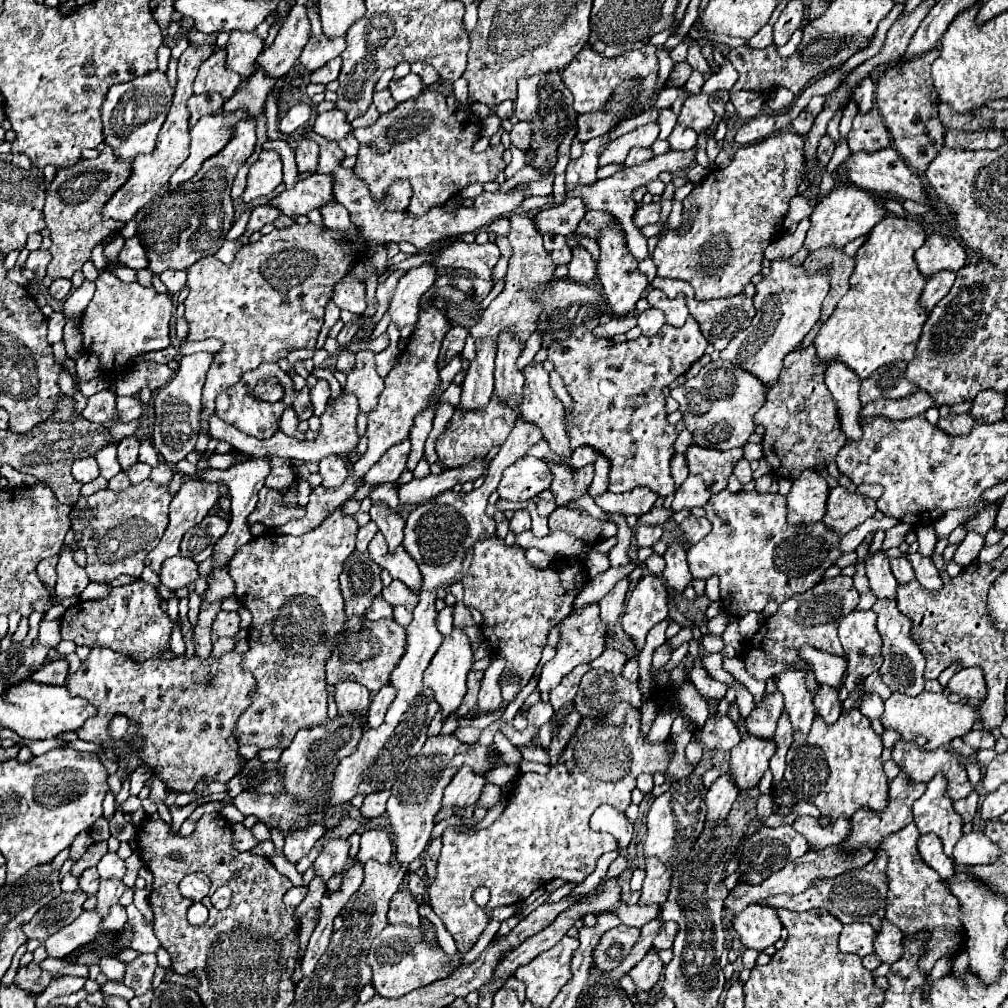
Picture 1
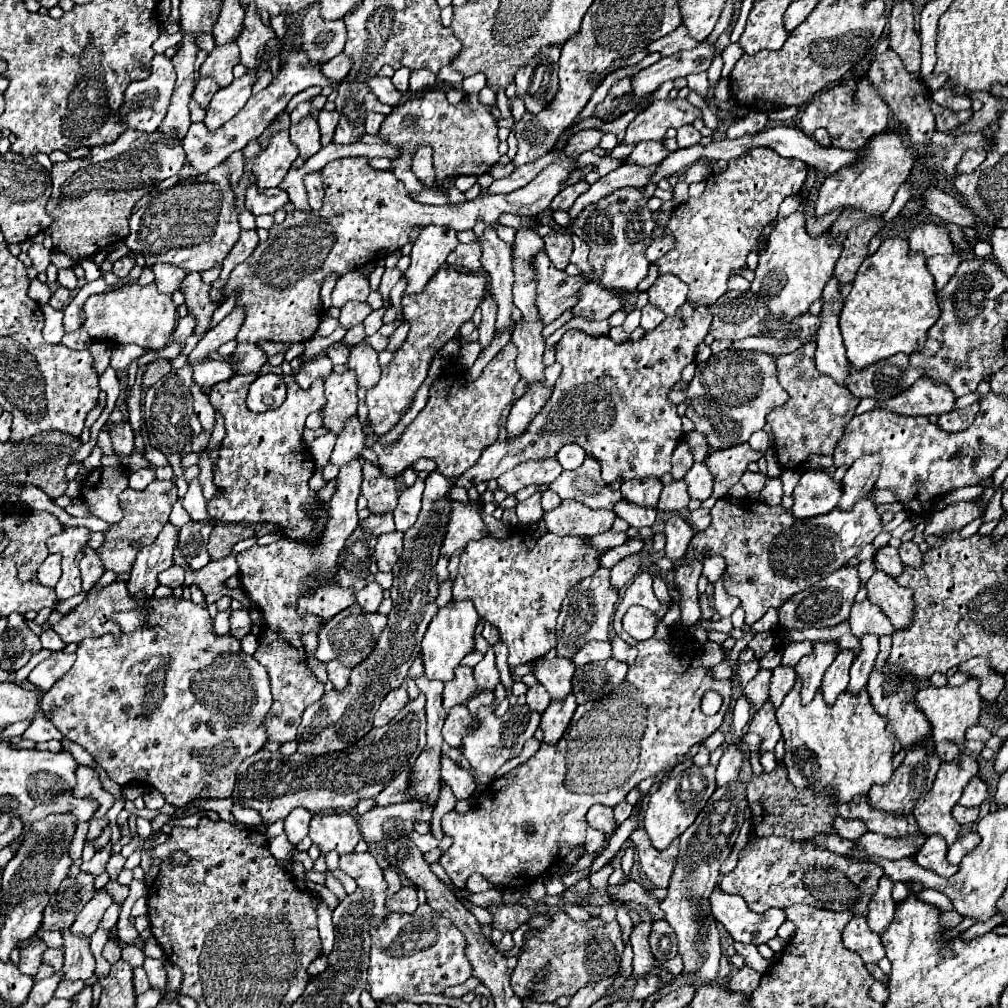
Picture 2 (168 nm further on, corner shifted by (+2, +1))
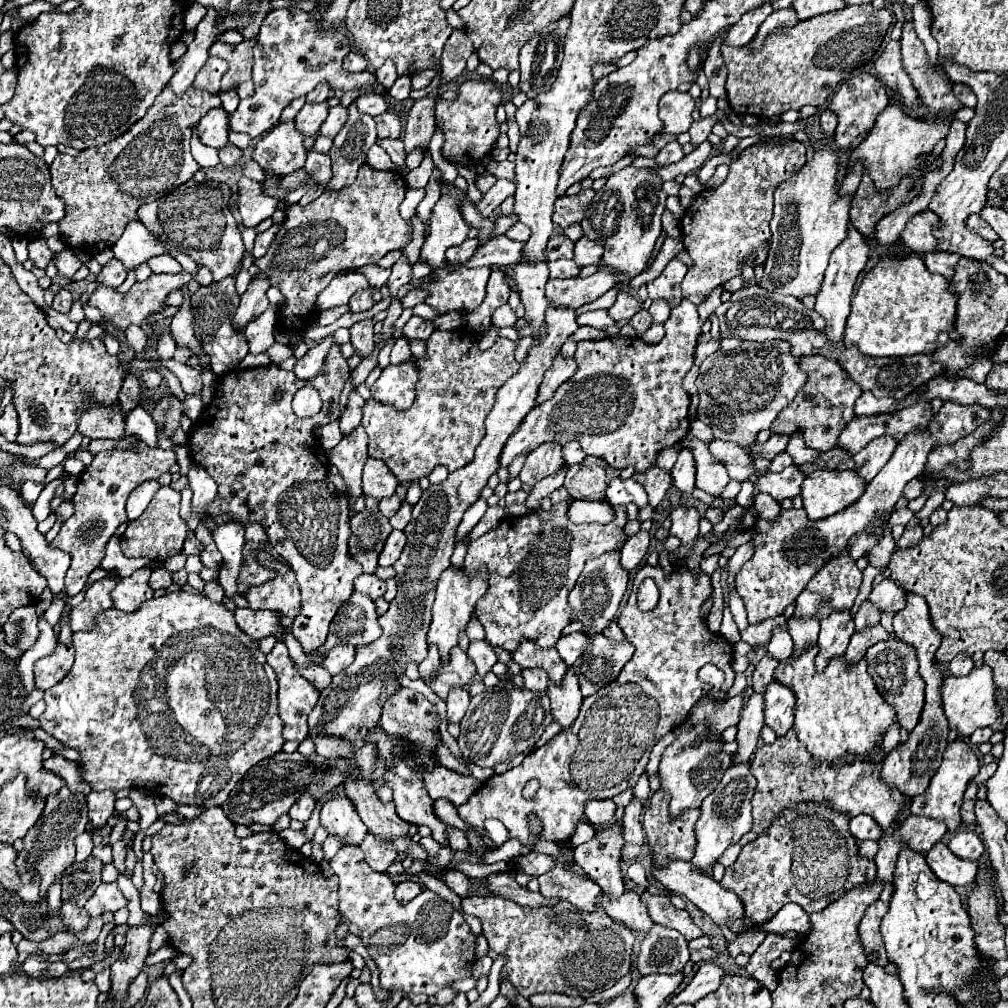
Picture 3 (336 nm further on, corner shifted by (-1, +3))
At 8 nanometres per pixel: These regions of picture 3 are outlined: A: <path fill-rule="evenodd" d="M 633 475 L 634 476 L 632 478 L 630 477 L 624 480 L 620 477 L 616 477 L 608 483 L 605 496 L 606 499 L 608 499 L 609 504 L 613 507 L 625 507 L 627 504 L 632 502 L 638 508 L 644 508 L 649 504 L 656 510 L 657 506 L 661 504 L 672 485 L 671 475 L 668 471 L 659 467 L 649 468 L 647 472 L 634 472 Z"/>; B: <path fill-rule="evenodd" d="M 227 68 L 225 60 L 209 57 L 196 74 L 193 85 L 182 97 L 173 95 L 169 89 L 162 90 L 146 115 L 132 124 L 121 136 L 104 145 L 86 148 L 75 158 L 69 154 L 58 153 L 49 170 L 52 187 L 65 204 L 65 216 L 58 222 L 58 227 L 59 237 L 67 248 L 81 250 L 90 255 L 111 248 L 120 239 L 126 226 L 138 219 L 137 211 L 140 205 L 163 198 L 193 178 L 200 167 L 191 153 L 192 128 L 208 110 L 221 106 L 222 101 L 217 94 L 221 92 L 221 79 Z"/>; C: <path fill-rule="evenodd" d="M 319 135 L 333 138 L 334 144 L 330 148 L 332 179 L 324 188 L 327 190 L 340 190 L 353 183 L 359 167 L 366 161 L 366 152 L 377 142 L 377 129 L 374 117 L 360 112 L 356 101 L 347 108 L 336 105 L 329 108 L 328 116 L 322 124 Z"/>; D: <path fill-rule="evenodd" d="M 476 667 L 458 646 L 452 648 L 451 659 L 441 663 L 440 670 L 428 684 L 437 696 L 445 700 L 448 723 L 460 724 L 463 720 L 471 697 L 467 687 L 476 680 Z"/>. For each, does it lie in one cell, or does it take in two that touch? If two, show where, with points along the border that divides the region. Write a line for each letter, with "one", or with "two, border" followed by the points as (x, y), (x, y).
A: two, border (633, 477), (643, 488), (649, 503)
B: two, border (192, 85), (204, 90), (216, 95)
C: two, border (347, 108), (346, 119), (333, 139)
D: two, border (466, 689), (455, 687), (447, 695), (445, 701)

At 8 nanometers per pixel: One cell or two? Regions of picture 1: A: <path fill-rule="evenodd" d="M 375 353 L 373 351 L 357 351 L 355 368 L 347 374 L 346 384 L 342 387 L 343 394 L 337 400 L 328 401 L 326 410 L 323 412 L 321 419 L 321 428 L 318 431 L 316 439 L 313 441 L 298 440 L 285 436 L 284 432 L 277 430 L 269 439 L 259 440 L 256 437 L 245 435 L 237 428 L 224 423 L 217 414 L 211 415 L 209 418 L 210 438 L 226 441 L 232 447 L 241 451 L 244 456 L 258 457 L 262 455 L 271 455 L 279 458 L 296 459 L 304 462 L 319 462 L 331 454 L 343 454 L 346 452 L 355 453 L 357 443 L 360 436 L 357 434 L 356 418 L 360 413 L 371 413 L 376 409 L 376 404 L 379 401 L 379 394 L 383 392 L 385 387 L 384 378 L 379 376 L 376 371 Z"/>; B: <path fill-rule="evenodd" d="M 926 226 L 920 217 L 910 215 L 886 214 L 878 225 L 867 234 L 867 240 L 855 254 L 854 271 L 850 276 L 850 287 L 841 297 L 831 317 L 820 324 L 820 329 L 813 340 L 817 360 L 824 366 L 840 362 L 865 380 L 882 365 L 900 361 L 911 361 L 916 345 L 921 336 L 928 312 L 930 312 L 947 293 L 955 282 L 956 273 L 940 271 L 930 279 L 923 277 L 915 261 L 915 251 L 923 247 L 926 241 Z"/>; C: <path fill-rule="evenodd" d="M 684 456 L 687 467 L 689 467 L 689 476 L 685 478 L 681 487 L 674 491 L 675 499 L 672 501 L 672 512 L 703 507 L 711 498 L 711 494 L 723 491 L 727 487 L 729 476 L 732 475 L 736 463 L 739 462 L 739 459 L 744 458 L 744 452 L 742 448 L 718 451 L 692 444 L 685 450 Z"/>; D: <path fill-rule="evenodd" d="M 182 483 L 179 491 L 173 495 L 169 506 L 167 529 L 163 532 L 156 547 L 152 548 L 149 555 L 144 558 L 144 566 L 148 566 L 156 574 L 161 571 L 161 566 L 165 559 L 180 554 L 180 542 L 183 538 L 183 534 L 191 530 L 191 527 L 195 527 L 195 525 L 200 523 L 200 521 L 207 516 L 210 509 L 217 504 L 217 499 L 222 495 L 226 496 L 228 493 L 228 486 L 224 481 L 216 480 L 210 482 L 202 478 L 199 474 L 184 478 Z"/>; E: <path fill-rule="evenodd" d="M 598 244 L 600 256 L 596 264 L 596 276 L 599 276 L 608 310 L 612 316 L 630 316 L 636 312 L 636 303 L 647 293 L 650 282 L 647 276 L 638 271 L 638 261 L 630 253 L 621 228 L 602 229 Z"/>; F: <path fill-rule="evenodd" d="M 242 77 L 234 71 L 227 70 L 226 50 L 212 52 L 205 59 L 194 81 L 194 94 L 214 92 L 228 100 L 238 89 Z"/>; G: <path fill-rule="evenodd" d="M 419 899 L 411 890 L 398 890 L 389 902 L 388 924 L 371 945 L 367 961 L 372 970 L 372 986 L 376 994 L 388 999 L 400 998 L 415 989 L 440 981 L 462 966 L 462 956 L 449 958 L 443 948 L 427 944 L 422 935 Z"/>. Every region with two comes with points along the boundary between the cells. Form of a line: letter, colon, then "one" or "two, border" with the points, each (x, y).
A: two, border (343, 394), (351, 393), (357, 400), (357, 408), (360, 411)
B: two, border (926, 279), (917, 302), (928, 311)
C: two, border (689, 474), (697, 474), (711, 493)
D: one
E: one
F: one
G: two, border (388, 924), (403, 923), (414, 927), (419, 926)

